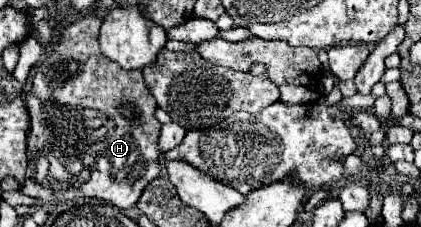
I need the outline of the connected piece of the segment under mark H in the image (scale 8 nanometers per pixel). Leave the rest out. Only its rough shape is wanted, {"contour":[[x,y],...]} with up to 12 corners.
{"contour":[[73,22],[35,68],[27,184],[127,210],[161,174],[141,70]]}

